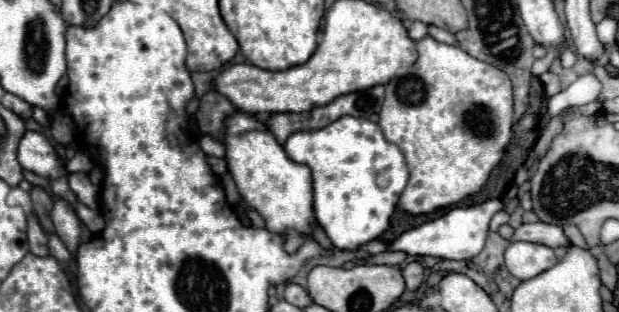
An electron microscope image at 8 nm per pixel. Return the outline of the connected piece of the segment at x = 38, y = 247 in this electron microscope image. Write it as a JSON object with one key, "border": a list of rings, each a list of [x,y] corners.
{"border":[[[35,214],[29,216],[29,230],[27,230],[27,234],[29,234],[29,248],[31,248],[31,252],[37,254],[37,256],[47,256],[47,254],[49,254],[47,234],[45,234],[43,228],[39,226]]]}

